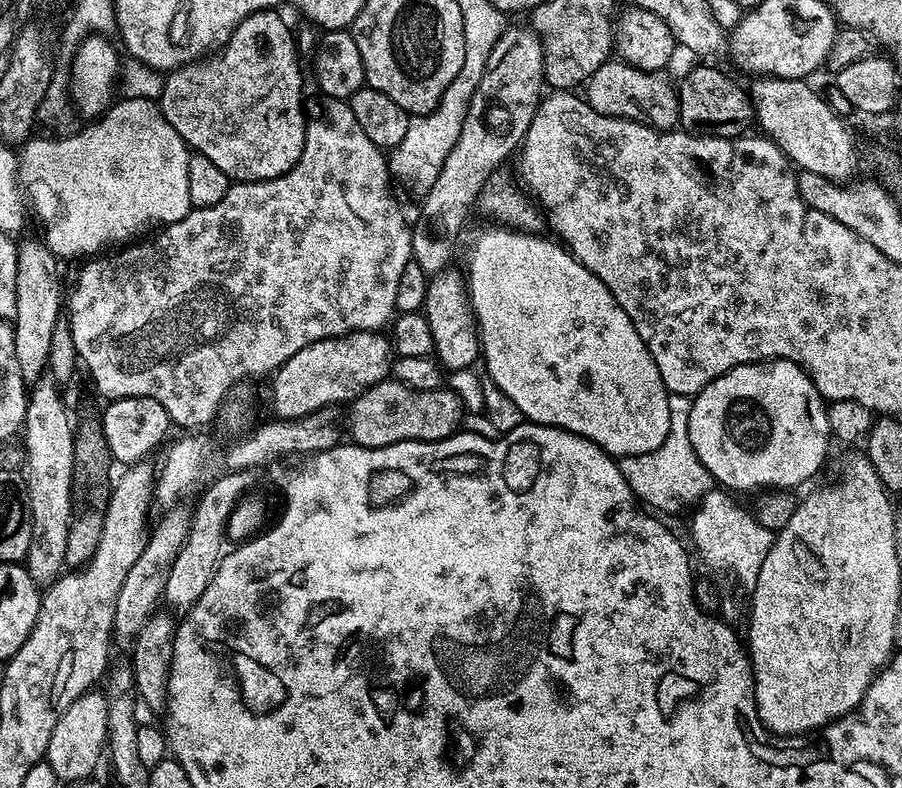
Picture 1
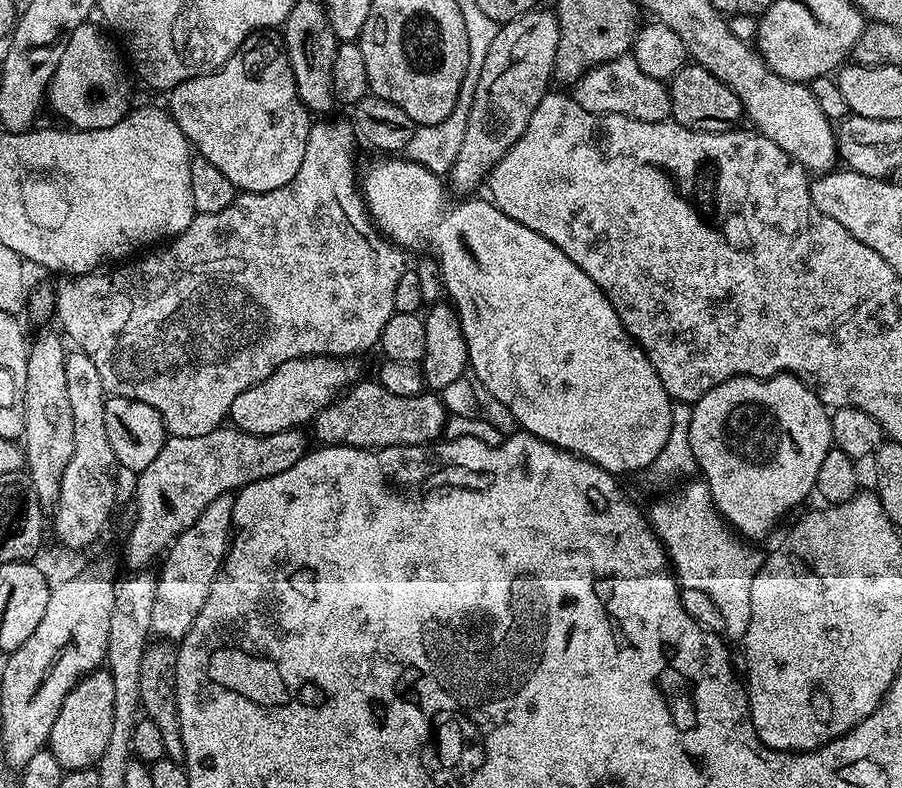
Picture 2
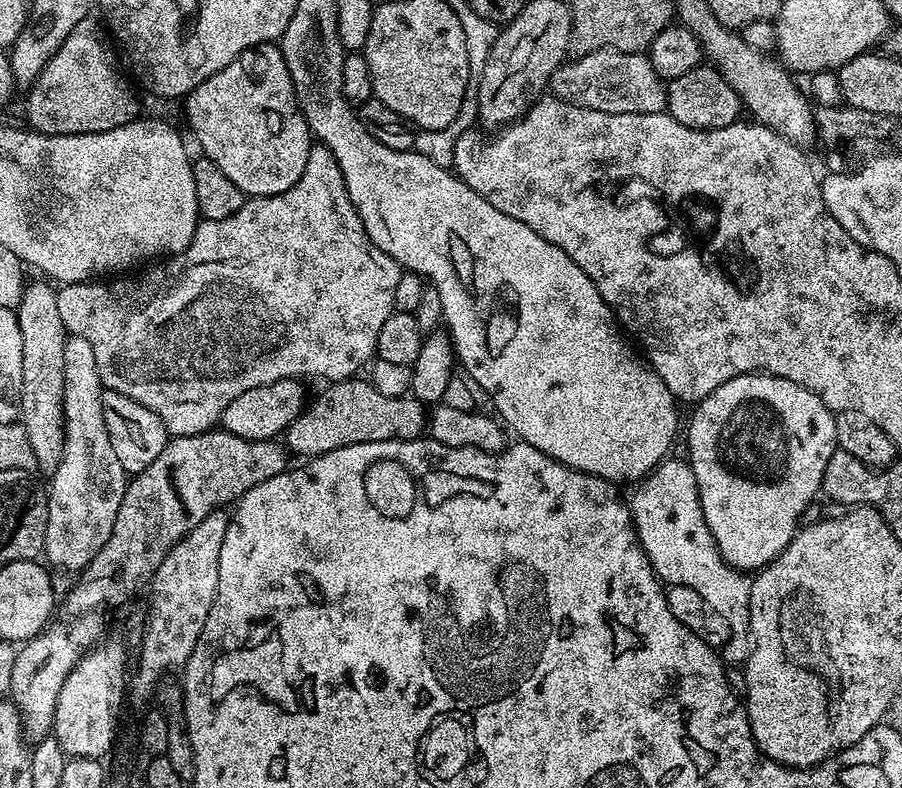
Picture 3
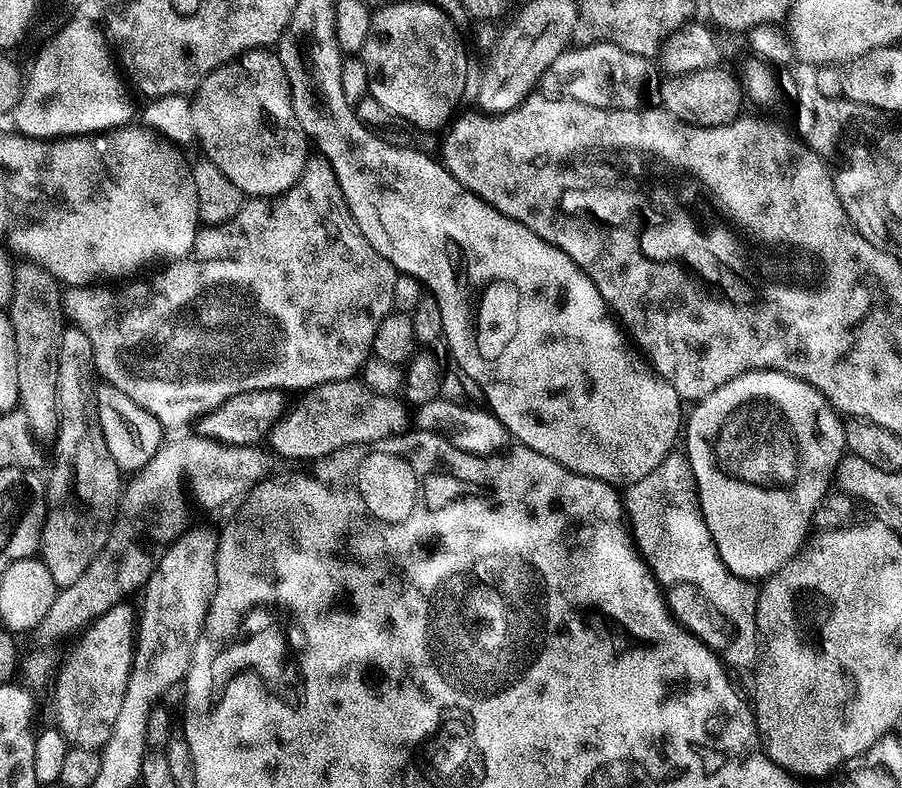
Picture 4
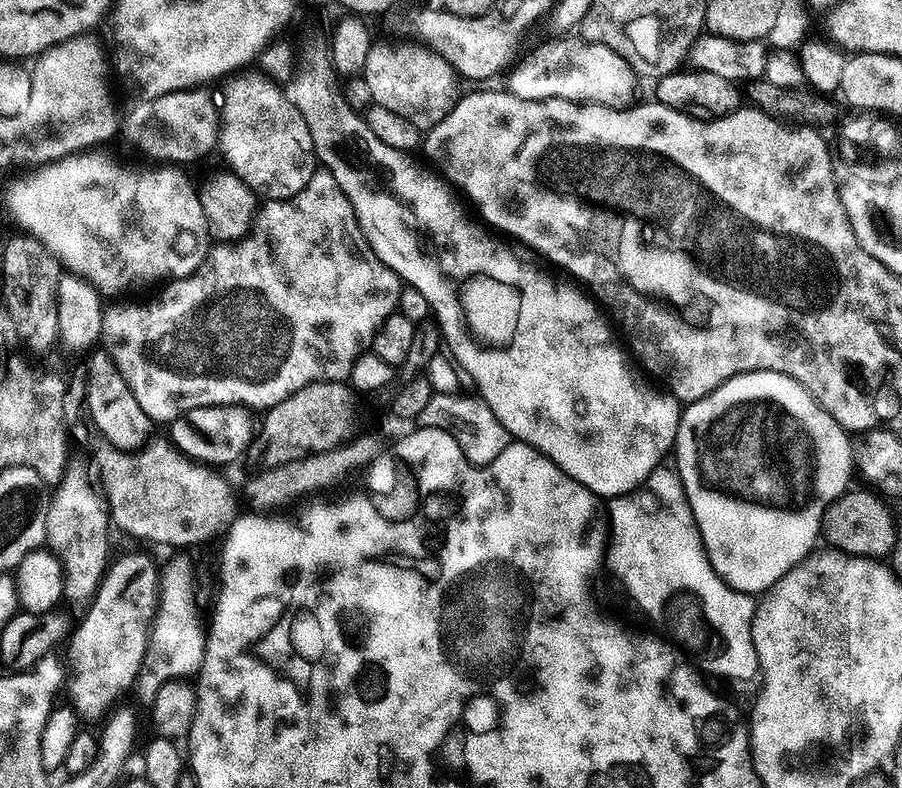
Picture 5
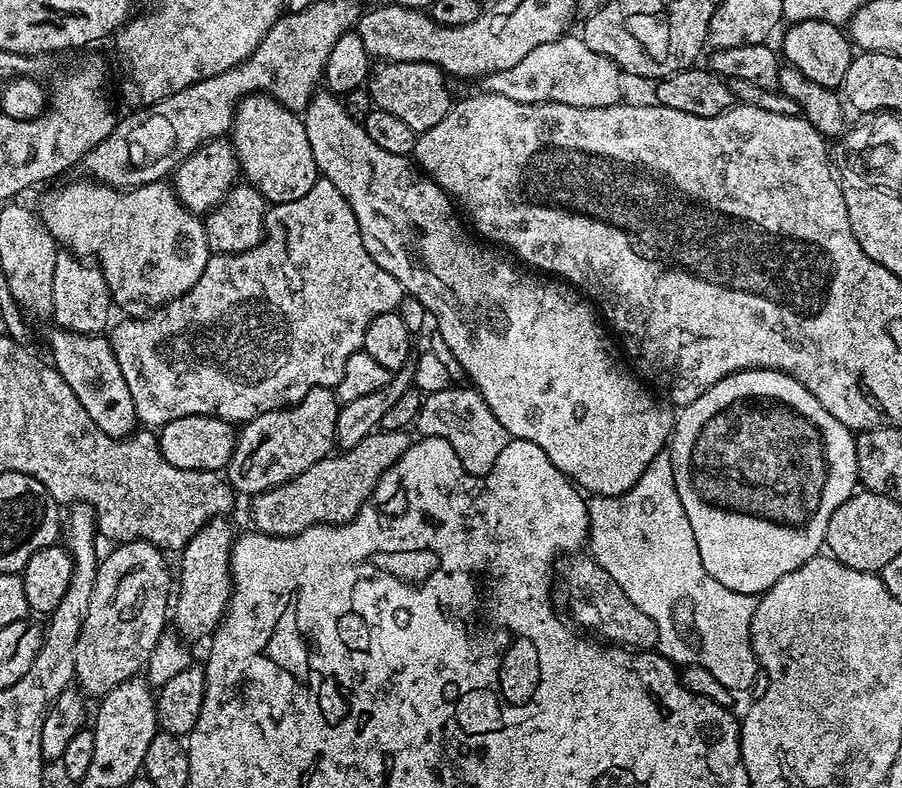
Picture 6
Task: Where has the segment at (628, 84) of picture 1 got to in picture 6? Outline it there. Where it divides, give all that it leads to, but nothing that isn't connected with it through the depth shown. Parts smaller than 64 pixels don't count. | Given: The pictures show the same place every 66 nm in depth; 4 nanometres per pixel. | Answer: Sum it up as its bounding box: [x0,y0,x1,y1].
[483,34,622,108]

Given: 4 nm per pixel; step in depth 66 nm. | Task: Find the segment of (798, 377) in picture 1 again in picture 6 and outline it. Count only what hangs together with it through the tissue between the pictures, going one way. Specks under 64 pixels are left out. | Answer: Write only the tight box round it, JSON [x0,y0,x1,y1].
[670,370,858,596]

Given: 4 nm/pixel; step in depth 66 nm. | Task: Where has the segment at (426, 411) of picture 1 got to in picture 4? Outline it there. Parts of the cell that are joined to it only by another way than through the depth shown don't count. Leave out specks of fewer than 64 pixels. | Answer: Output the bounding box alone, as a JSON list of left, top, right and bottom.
[266,378,410,462]

